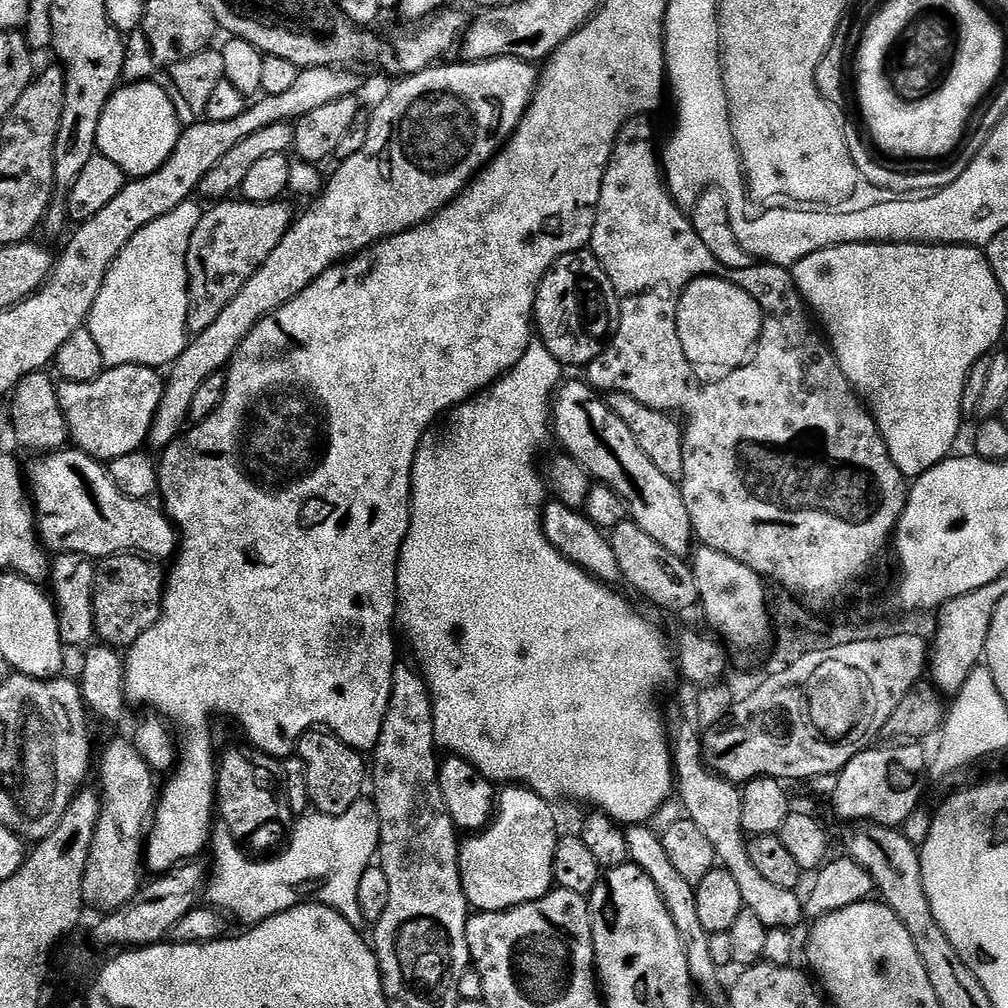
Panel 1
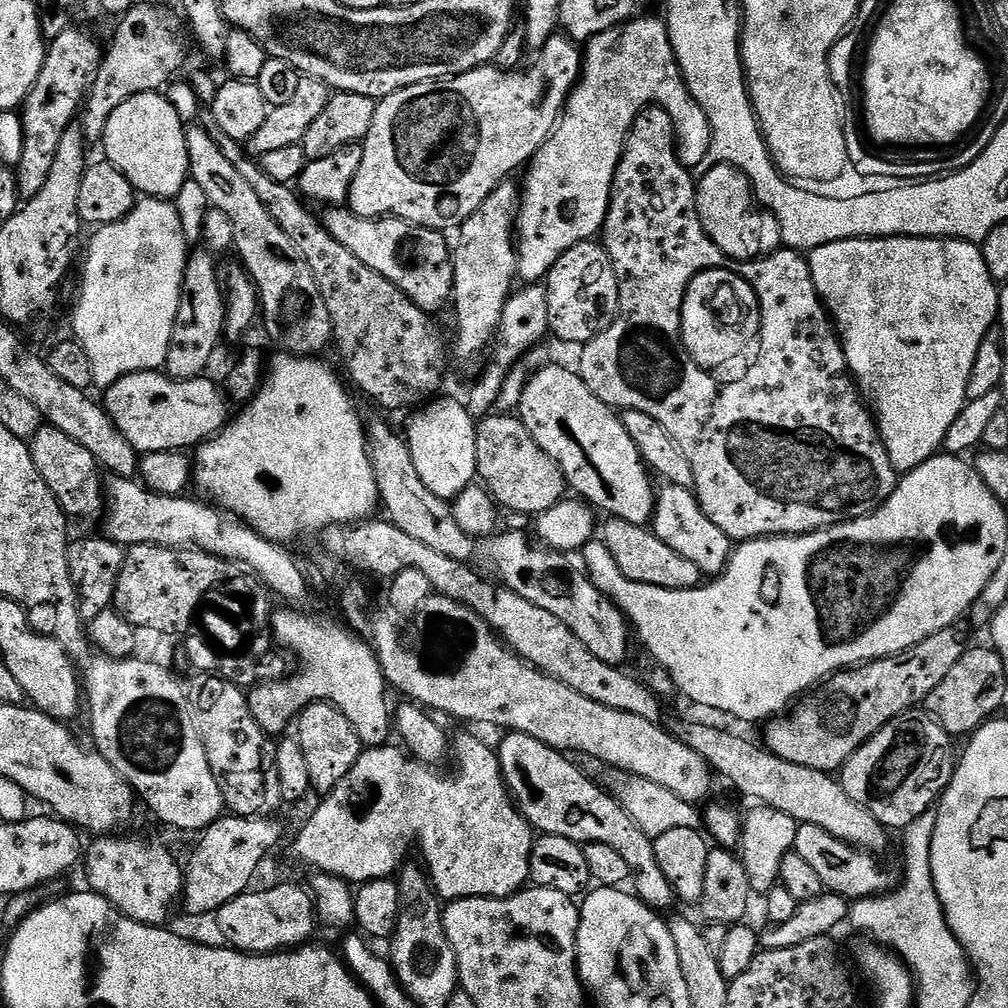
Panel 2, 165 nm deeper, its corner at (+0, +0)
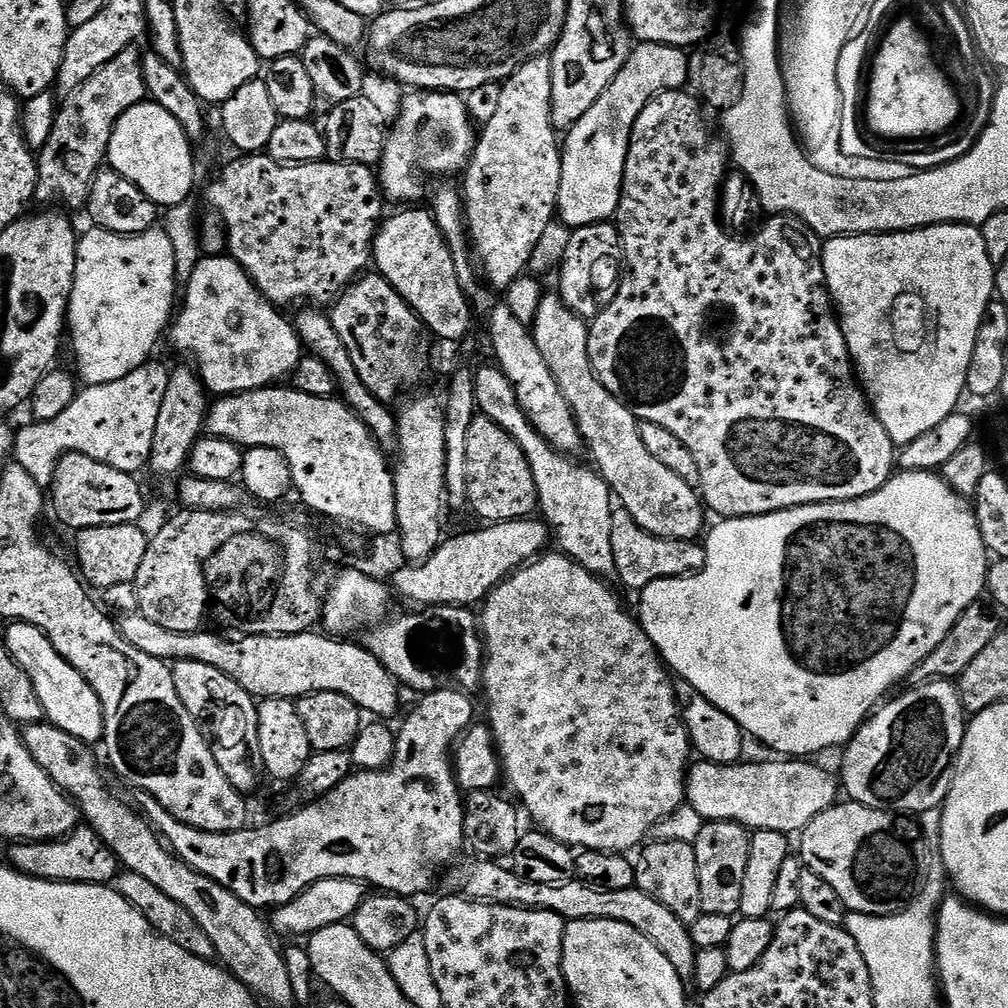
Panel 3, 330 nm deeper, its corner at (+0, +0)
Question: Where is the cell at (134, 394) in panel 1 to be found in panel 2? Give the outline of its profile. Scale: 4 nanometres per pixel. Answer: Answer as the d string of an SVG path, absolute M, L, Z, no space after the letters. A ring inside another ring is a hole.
M160 370L126 374L103 389L102 403L122 438L138 454L192 450L212 439L230 419L229 401L217 381L215 384L208 379L203 375L193 380L174 380Z

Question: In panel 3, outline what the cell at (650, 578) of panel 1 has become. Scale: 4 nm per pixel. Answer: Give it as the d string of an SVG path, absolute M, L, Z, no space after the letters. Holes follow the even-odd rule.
M617 507L612 514L610 522L610 539L614 550L614 566L619 583L624 583L626 587L639 590L650 586L650 582L658 582L666 578L674 578L675 576L690 576L693 572L700 572L704 568L706 562L706 550L704 544L696 540L675 540L674 538L658 538L654 534L650 534L646 530L642 530L642 526L638 526L638 522L634 522L634 518L630 518L630 514L625 508Z

